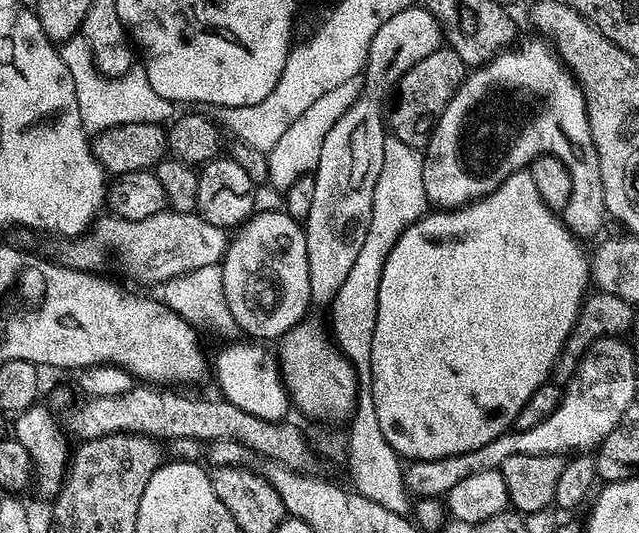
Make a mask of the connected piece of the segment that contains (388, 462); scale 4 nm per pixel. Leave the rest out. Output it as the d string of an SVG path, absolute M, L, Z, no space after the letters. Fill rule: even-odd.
M388 134L385 138L385 157L377 184L373 188L373 208L370 214L365 241L358 251L358 258L342 282L341 288L330 303L332 326L330 334L341 354L347 358L356 372L359 395L350 419L347 421L346 456L348 452L348 472L352 475L351 487L358 494L394 510L400 516L410 512L409 493L404 486L404 468L401 457L386 442L382 426L378 426L378 410L374 410L372 397L372 359L370 349L374 347L374 322L378 322L378 286L382 282L382 266L398 238L409 226L429 211L426 182L422 182L424 158L420 154L406 154L404 143ZM408 155L408 156L404 156ZM348 440L348 444L347 444Z

